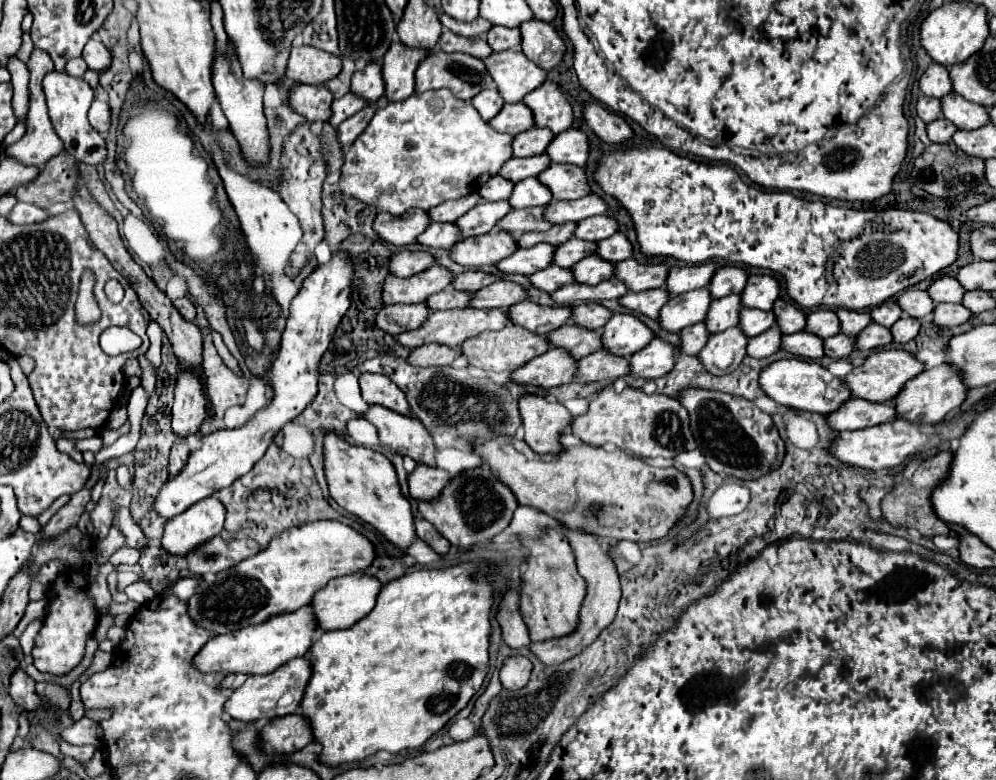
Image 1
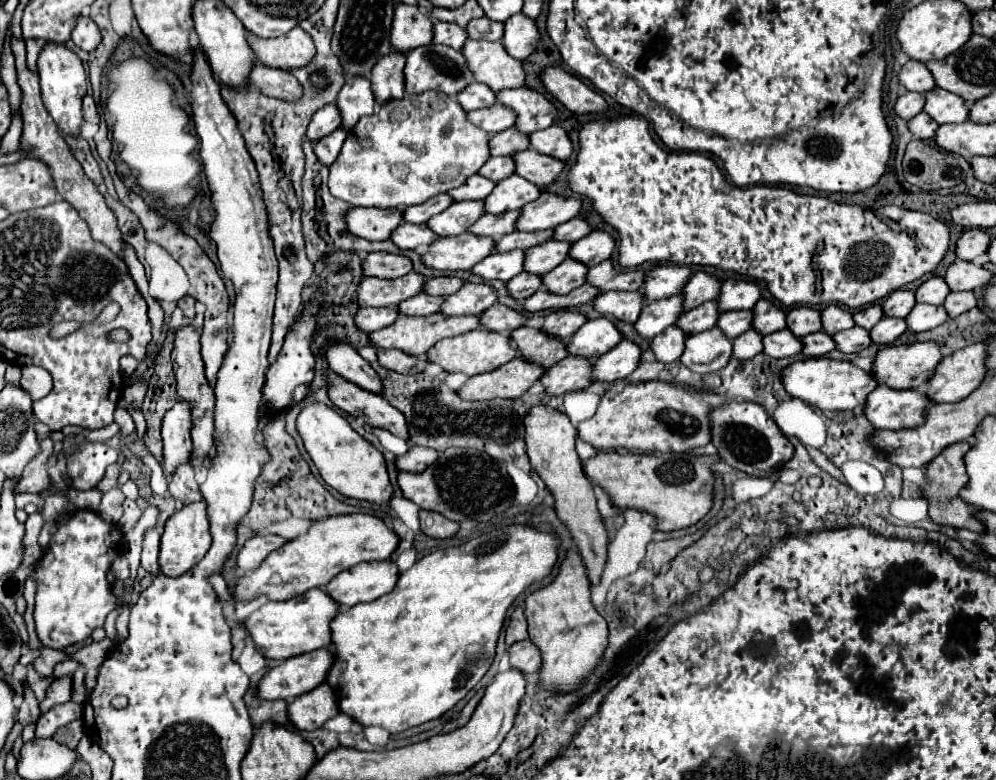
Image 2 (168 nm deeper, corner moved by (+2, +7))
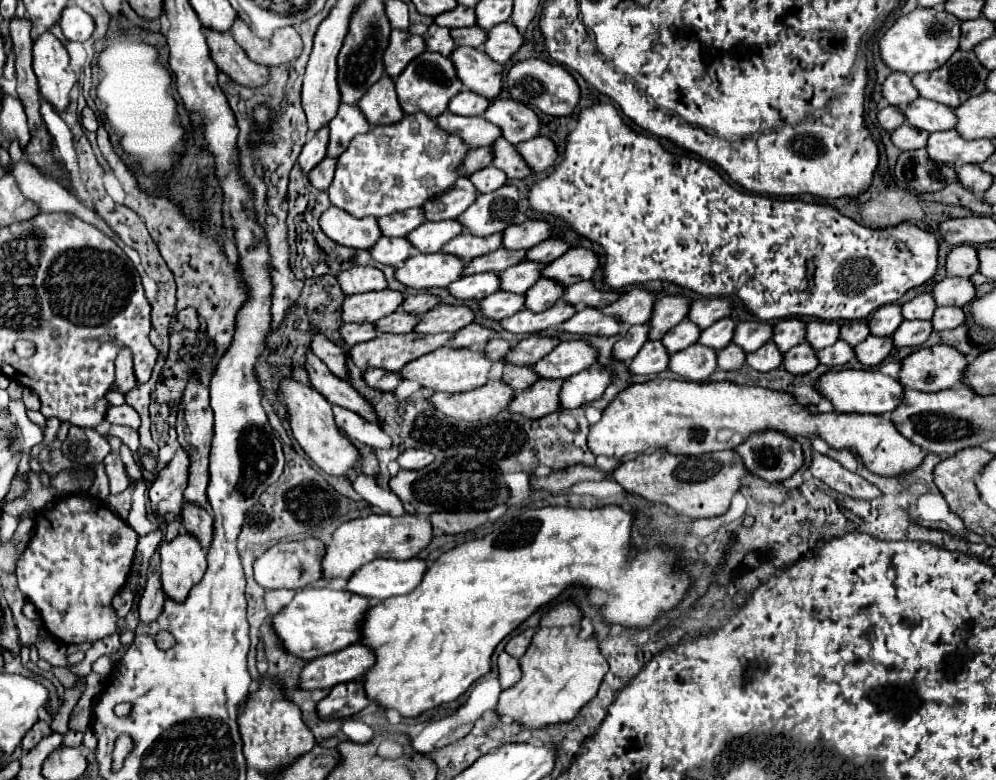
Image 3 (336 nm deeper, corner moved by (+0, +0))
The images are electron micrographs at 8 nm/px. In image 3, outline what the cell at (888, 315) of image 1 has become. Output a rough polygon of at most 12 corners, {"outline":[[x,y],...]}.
{"outline":[[844,322],[840,340],[860,344],[870,334],[866,322]]}

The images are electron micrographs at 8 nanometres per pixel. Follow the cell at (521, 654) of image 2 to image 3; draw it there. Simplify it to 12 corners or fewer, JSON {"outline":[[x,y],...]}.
{"outline":[[508,652],[498,656],[498,680],[510,688],[522,676],[520,664]]}

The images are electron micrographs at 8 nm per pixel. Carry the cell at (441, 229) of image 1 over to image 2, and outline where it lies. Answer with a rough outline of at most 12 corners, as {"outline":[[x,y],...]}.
{"outline":[[408,225],[392,233],[400,249],[426,249],[436,235],[428,225]]}

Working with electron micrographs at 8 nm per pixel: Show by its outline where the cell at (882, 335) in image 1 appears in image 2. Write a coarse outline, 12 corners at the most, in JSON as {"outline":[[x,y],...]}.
{"outline":[[858,325],[836,333],[842,353],[858,353],[872,345],[868,331]]}

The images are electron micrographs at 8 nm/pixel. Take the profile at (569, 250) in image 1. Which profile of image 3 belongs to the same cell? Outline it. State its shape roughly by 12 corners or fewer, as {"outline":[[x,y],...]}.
{"outline":[[522,262],[500,272],[500,290],[524,294],[546,264]]}

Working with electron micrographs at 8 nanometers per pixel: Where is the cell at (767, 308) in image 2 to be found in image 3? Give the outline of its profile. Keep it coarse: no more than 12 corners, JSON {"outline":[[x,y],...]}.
{"outline":[[738,322],[732,344],[754,352],[772,336],[768,322]]}

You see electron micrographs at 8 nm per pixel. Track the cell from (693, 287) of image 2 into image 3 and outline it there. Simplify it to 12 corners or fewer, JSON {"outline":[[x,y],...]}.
{"outline":[[660,296],[652,310],[648,340],[686,318],[686,298]]}

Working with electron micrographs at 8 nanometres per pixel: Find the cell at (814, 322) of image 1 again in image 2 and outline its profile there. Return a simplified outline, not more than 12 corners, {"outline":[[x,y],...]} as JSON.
{"outline":[[796,307],[786,323],[794,335],[820,331],[820,311]]}

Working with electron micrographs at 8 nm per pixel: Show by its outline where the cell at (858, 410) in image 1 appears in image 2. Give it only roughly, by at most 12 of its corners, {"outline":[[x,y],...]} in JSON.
{"outline":[[878,385],[860,411],[876,429],[920,425],[920,391]]}

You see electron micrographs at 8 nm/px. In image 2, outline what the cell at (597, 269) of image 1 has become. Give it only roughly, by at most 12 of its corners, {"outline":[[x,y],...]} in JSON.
{"outline":[[568,257],[542,275],[548,291],[562,295],[584,285],[586,265]]}

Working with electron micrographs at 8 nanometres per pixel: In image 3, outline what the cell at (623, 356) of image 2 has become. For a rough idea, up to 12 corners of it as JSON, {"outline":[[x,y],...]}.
{"outline":[[598,366],[564,380],[560,410],[598,400],[610,370]]}

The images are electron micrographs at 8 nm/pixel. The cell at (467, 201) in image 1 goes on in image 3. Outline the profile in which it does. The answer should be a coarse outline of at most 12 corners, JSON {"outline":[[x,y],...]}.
{"outline":[[422,208],[378,218],[384,236],[406,236],[424,222]]}

